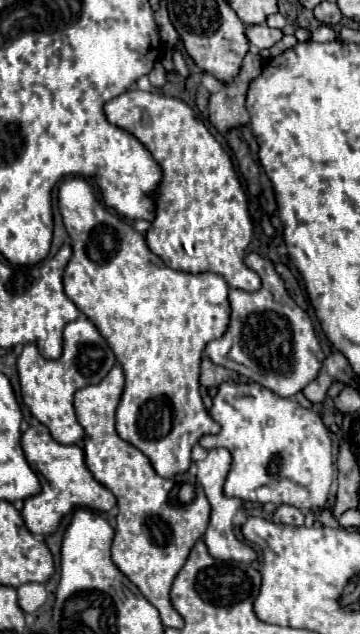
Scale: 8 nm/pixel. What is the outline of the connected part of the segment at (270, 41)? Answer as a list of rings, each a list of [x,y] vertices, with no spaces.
[[[260,23],[260,25],[248,25],[246,37],[256,49],[266,49],[266,47],[272,47],[274,43],[278,43],[282,39],[282,31],[272,29],[266,23]]]

